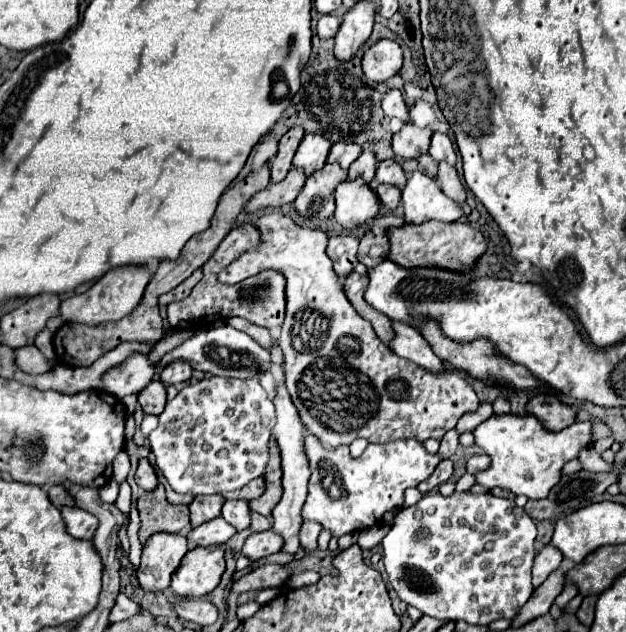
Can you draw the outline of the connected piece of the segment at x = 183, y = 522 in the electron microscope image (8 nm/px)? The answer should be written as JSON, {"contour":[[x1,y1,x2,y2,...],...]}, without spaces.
{"contour":[[158,485,154,491,142,493,138,497,138,513,140,513,140,529,138,539,144,543,154,533,184,533,190,529,188,507,172,505,166,501,164,485]]}

